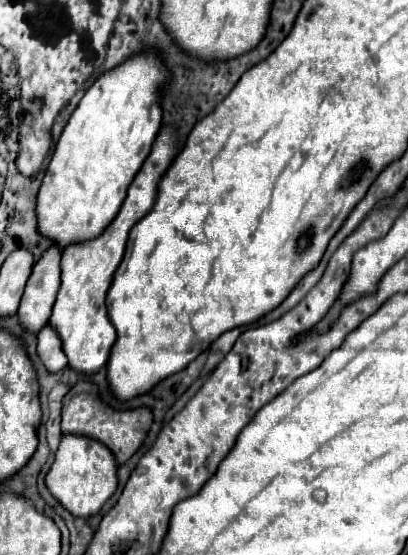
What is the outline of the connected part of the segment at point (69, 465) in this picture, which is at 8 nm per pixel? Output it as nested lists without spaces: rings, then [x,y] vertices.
[[[62,433],[56,459],[46,475],[46,487],[50,493],[74,515],[90,517],[102,509],[102,505],[114,495],[118,487],[118,463],[104,443],[84,437]]]

